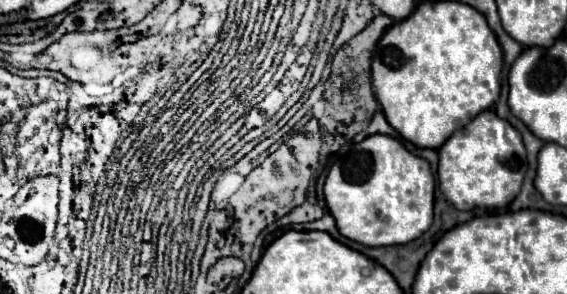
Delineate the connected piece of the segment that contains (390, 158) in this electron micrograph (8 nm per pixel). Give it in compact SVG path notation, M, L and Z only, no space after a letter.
M386 134L368 136L334 164L324 184L324 196L340 234L364 246L408 244L432 224L434 178L430 164Z

